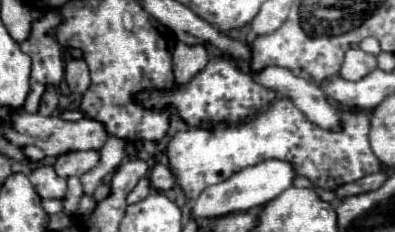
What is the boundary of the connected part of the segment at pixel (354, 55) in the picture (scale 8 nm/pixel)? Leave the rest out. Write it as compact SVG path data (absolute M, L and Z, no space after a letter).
M349 48L345 52L345 58L343 58L343 64L341 64L339 76L343 80L355 82L355 80L361 80L365 74L373 72L375 68L377 68L375 56L369 56L363 50L359 50L359 48Z

